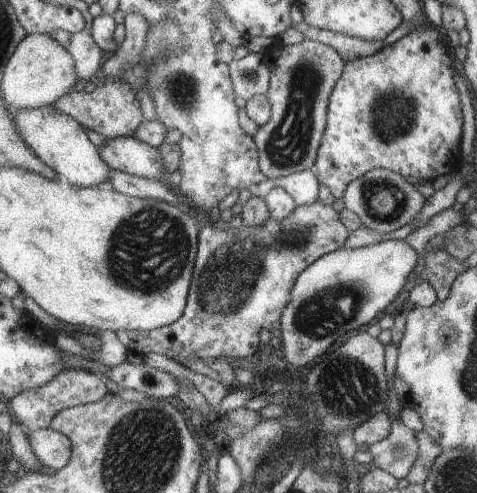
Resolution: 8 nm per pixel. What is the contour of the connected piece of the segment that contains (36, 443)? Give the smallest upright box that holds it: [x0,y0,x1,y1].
[28,429,71,468]

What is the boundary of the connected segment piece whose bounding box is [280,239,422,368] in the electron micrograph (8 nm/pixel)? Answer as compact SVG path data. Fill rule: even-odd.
M404 240L347 249L343 246L307 266L294 281L290 302L281 314L281 350L288 364L304 368L350 330L370 324L421 267L420 256Z

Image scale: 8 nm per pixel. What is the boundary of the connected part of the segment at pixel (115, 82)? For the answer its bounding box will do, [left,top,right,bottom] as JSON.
[53,78,145,139]

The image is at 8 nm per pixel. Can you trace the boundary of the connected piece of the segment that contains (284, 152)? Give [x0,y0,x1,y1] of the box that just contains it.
[253,39,345,179]

